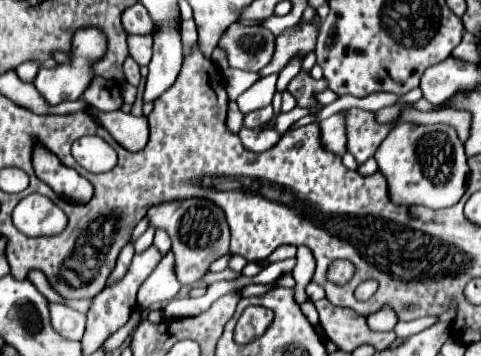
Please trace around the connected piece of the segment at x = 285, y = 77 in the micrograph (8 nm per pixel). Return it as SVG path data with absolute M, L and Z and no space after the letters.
M297 58L297 62L289 62L289 66L279 74L279 86L277 86L277 90L285 92L287 84L299 74L299 70L301 70L301 58Z

